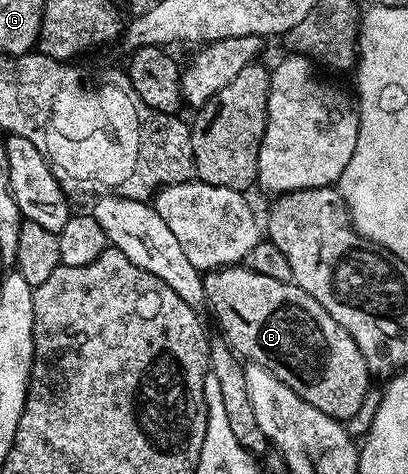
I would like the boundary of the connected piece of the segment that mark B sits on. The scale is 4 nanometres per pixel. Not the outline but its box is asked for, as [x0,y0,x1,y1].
[202,265,372,421]

